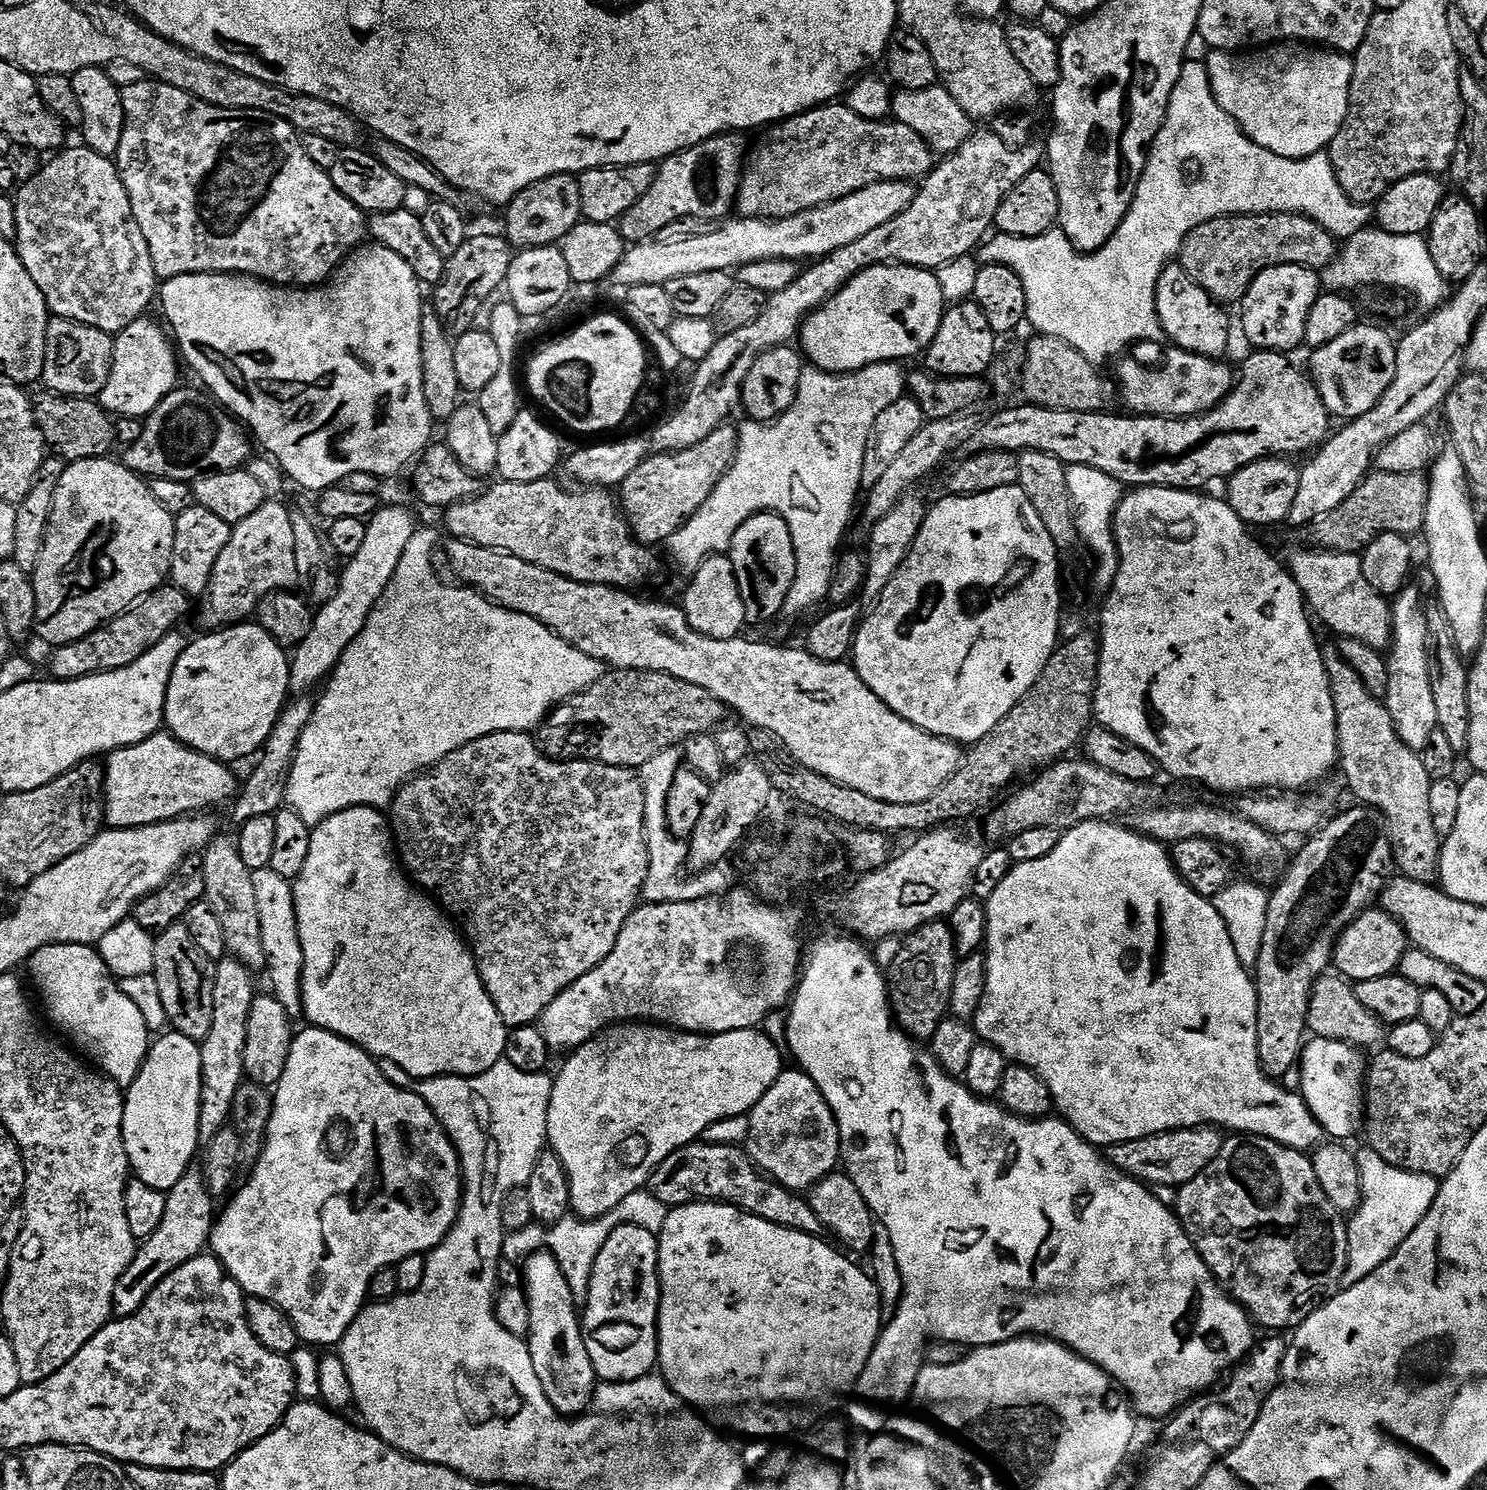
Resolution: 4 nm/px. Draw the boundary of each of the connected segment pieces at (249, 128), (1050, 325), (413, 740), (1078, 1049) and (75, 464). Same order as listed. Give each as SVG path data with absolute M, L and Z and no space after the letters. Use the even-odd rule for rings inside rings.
M151 78L134 82L134 86L126 86L120 89L120 93L124 129L122 142L118 142L114 163L120 172L122 186L126 186L126 194L130 194L134 218L146 237L146 246L150 246L150 258L154 258L154 270L161 281L178 278L182 274L222 272L257 276L260 280L267 280L269 284L311 288L324 283L350 253L365 243L368 232L366 213L354 206L354 202L350 202L350 198L346 198L346 194L342 194L338 186L334 186L329 173L323 172L318 166L314 166L314 162L310 162L306 150L302 150L301 133L292 128L290 122L254 110L222 110L222 106L210 106L210 102L202 102L186 94L186 90L178 90L178 86L170 86Z
M1196 31L1190 38L1190 42L1186 42L1186 50L1184 51L1185 62L1182 70L1178 74L1178 82L1176 89L1170 94L1168 99L1168 113L1164 119L1163 126L1158 130L1155 140L1152 141L1152 147L1148 149L1148 161L1144 167L1142 178L1136 187L1136 197L1132 199L1132 209L1126 214L1126 218L1122 218L1122 222L1118 226L1118 230L1114 230L1114 234L1110 238L1110 242L1106 242L1106 246L1102 246L1096 252L1080 252L1070 242L1070 238L1066 238L1064 231L1059 227L1054 227L1046 234L1036 235L1034 238L1020 239L1017 236L997 233L989 237L979 248L976 258L981 265L996 264L1006 266L1013 270L1014 274L1022 281L1022 286L1026 290L1027 300L1027 323L1033 325L1034 329L1041 336L1053 336L1062 342L1066 342L1070 346L1074 346L1074 350L1078 350L1078 354L1082 354L1092 364L1099 365L1100 360L1104 360L1107 356L1119 357L1120 351L1123 348L1131 346L1135 340L1152 340L1155 336L1161 335L1160 319L1156 313L1156 283L1162 274L1162 270L1169 262L1175 261L1178 256L1178 246L1183 244L1184 239L1192 233L1198 226L1202 226L1202 222L1212 220L1215 216L1234 216L1234 215L1260 215L1262 213L1288 213L1294 212L1301 216L1308 216L1312 220L1318 222L1323 228L1335 237L1337 240L1345 240L1352 237L1356 233L1365 231L1369 225L1373 223L1374 212L1367 204L1354 203L1345 191L1342 190L1341 184L1337 180L1336 171L1333 170L1333 164L1328 161L1327 151L1319 152L1318 154L1310 155L1304 160L1294 160L1282 158L1280 155L1274 154L1273 151L1266 150L1265 147L1260 147L1241 130L1240 124L1234 122L1234 118L1230 118L1230 114L1226 114L1226 110L1222 110L1222 106L1218 106L1218 102L1212 96L1212 87L1208 81L1207 67L1201 62L1207 61L1210 49L1206 38L1202 38L1202 34Z
M424 526L417 527L416 533L410 538L410 543L406 546L406 550L402 550L402 558L398 562L398 570L394 570L394 578L390 578L390 586L387 592L384 593L383 598L378 601L372 608L370 618L366 622L366 626L362 630L362 634L358 634L358 638L354 638L354 642L346 650L346 654L340 659L339 664L336 665L335 672L332 673L330 679L327 681L325 690L321 696L316 700L316 709L310 718L310 722L306 726L306 730L302 734L302 738L298 742L298 750L294 758L294 766L290 774L290 782L288 783L288 798L287 803L300 815L302 822L306 822L309 826L321 824L327 816L338 814L343 808L378 808L381 810L387 809L395 798L396 793L399 792L401 784L412 779L421 770L427 770L436 765L442 758L446 758L446 754L450 754L454 750L458 750L462 746L466 746L470 742L474 742L478 738L482 738L486 734L494 734L495 732L526 732L531 733L533 730L539 729L543 724L544 719L548 717L549 712L556 707L557 704L563 704L564 701L569 700L571 696L576 695L577 692L584 692L594 682L598 682L604 676L606 666L600 660L590 658L590 654L582 654L582 650L578 650L572 644L568 644L564 639L558 635L557 632L551 632L542 622L538 622L534 618L530 618L526 614L518 614L509 608L502 608L498 604L492 603L488 597L477 592L476 589L467 586L457 586L455 583L447 584L442 577L436 576L436 568L432 565L432 555L436 552L436 532L432 528L424 528Z
M1087 820L1067 829L1061 835L1058 846L1054 846L1046 858L1015 865L1002 886L998 886L998 890L994 890L986 902L988 973L986 994L974 1017L977 1037L983 1043L993 1044L1011 1063L1033 1068L1042 1082L1046 1082L1055 1111L1084 1139L1097 1146L1105 1146L1111 1140L1131 1142L1155 1132L1168 1132L1171 1128L1196 1128L1199 1124L1211 1124L1224 1130L1232 1128L1228 1130L1236 1134L1265 1136L1291 1148L1312 1150L1322 1140L1320 1124L1312 1117L1312 1112L1336 1135L1333 1137L1352 1136L1359 1128L1361 1131L1366 1120L1366 1060L1360 1057L1363 1056L1361 1049L1326 1036L1309 1039L1298 1065L1299 1087L1304 1088L1305 1101L1296 1090L1267 1076L1258 1058L1256 982L1253 973L1240 961L1238 954L1234 954L1234 942L1230 942L1230 930L1226 930L1222 914L1218 914L1209 897L1198 894L1176 873L1165 845L1118 823L1112 820Z
M101 458L98 460L74 460L65 467L62 478L58 478L58 486L54 490L54 510L48 519L48 533L42 546L42 554L38 558L38 566L31 573L36 599L35 635L46 639L53 646L78 642L86 638L103 624L108 624L115 616L121 616L129 608L140 603L144 597L154 590L164 587L172 571L172 555L174 554L175 519L162 507L162 502L154 498L151 487L137 473L130 471L119 459Z

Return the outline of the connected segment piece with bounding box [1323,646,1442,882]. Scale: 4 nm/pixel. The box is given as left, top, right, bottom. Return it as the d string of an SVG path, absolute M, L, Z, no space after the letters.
M1325 647L1324 665L1330 678L1330 694L1334 698L1334 714L1338 730L1339 771L1344 771L1344 780L1348 788L1357 796L1361 805L1376 809L1384 816L1388 824L1388 836L1392 839L1392 863L1395 871L1406 878L1435 881L1440 866L1440 846L1442 838L1438 830L1434 830L1434 818L1430 814L1430 786L1432 779L1426 774L1426 766L1422 766L1420 753L1410 750L1402 738L1398 738L1398 730L1394 730L1394 722L1390 722L1390 714L1383 699L1370 690L1366 690L1366 682L1358 678L1358 674L1342 658L1339 647Z

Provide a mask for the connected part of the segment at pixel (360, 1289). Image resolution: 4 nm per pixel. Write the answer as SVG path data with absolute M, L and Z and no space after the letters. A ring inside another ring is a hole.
M308 1026L305 1029L305 1032L297 1031L293 1035L290 1058L286 1058L286 1070L282 1070L282 1078L274 1085L272 1117L262 1140L264 1149L256 1160L256 1169L249 1174L248 1181L244 1185L241 1183L231 1193L227 1201L229 1204L217 1215L212 1225L210 1248L216 1259L223 1264L225 1272L234 1282L238 1282L238 1286L245 1294L270 1301L292 1319L305 1345L336 1346L356 1320L361 1308L365 1307L369 1299L368 1287L374 1274L378 1270L391 1268L402 1262L402 1258L431 1252L454 1226L460 1213L462 1195L460 1155L456 1152L450 1137L445 1134L438 1118L428 1109L421 1096L407 1088L399 1088L391 1084L382 1074L379 1063L362 1051L357 1044L343 1040L324 1028Z

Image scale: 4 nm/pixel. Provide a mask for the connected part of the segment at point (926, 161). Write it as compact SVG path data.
M829 102L822 104L818 108L812 108L808 112L803 112L800 116L791 116L789 120L783 121L771 129L772 132L756 149L751 149L750 155L746 160L744 174L740 178L740 194L738 197L738 212L741 217L750 220L781 220L787 216L793 216L799 212L805 212L811 208L817 208L823 204L829 204L831 200L837 200L843 196L854 194L858 190L862 190L866 186L870 186L874 182L882 182L883 180L911 180L919 181L928 175L934 167L934 153L932 148L918 134L914 134L914 130L910 130L910 126L900 124L894 118L887 120L871 120L870 118L862 118L858 114L854 114L854 110L848 108L844 102Z

